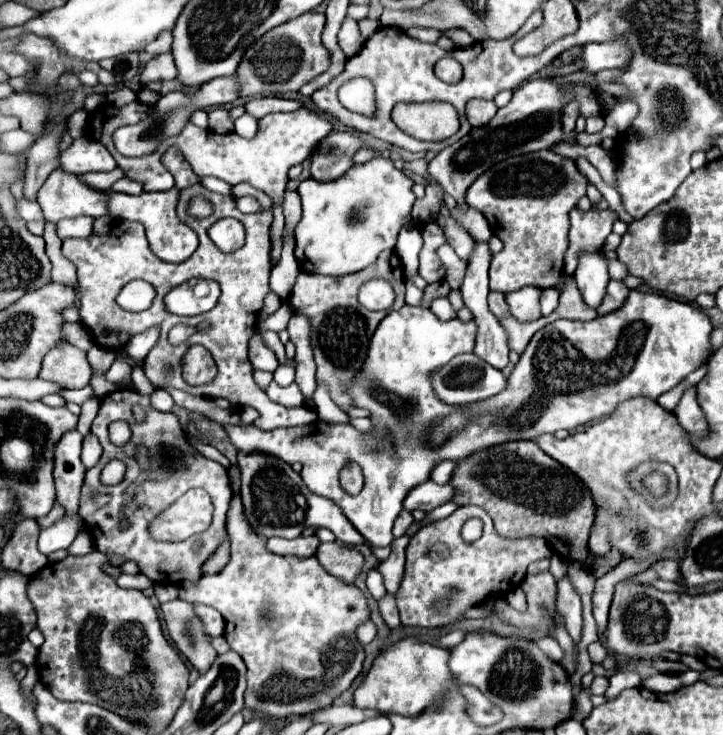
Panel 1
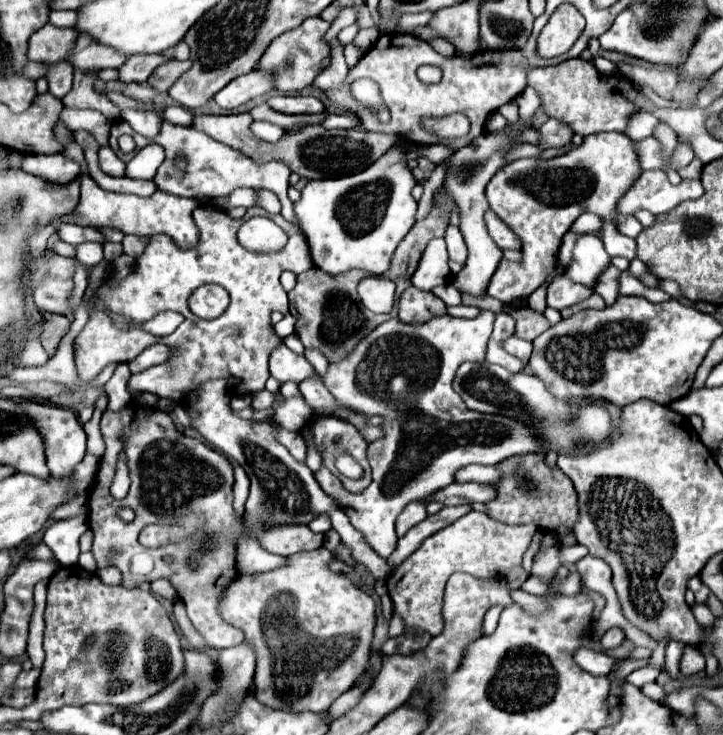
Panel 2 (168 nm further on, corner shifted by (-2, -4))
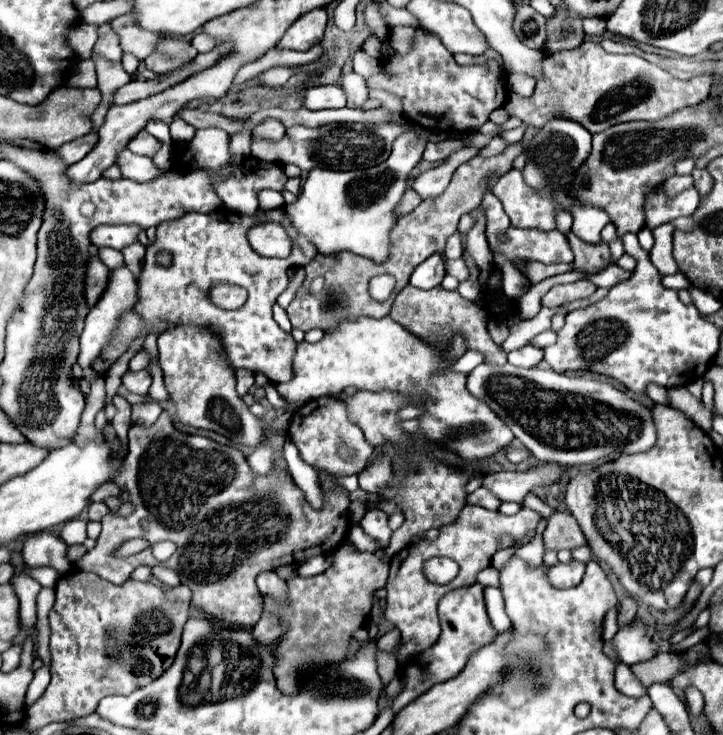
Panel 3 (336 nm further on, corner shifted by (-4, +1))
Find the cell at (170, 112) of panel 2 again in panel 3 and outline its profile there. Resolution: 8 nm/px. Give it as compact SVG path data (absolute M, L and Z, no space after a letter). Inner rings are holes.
M176 116L170 124L170 134L172 134L172 140L190 140L194 136L194 128L190 124L186 124L180 116Z

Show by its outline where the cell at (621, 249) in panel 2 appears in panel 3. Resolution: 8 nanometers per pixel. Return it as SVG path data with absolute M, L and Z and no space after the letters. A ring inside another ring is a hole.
M664 224L660 228L654 228L654 248L650 250L650 260L652 264L660 270L660 274L674 274L678 272L678 266L672 258L672 224Z

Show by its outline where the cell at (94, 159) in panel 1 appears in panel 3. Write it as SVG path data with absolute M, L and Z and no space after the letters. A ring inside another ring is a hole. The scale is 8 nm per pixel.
M126 148L122 152L118 152L116 164L118 164L122 176L128 180L134 180L134 182L148 182L160 174L160 170L152 164L152 160L148 156L132 154Z

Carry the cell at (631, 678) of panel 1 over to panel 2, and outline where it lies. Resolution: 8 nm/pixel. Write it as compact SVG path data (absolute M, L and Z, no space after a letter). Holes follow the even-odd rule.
M648 665L648 667L642 667L642 669L634 671L634 673L630 673L626 679L628 679L628 683L632 683L632 685L636 685L636 687L642 687L642 685L646 685L646 683L656 681L656 677L658 677L660 671L662 671L662 667Z

